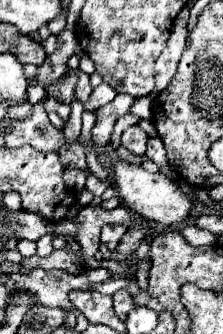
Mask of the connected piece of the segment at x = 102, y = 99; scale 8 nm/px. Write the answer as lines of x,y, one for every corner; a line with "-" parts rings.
102,82
98,88
94,88
92,102
88,102
88,104
90,104
90,108
100,108
100,106
108,104
114,96
116,96
116,90
110,88
106,82

